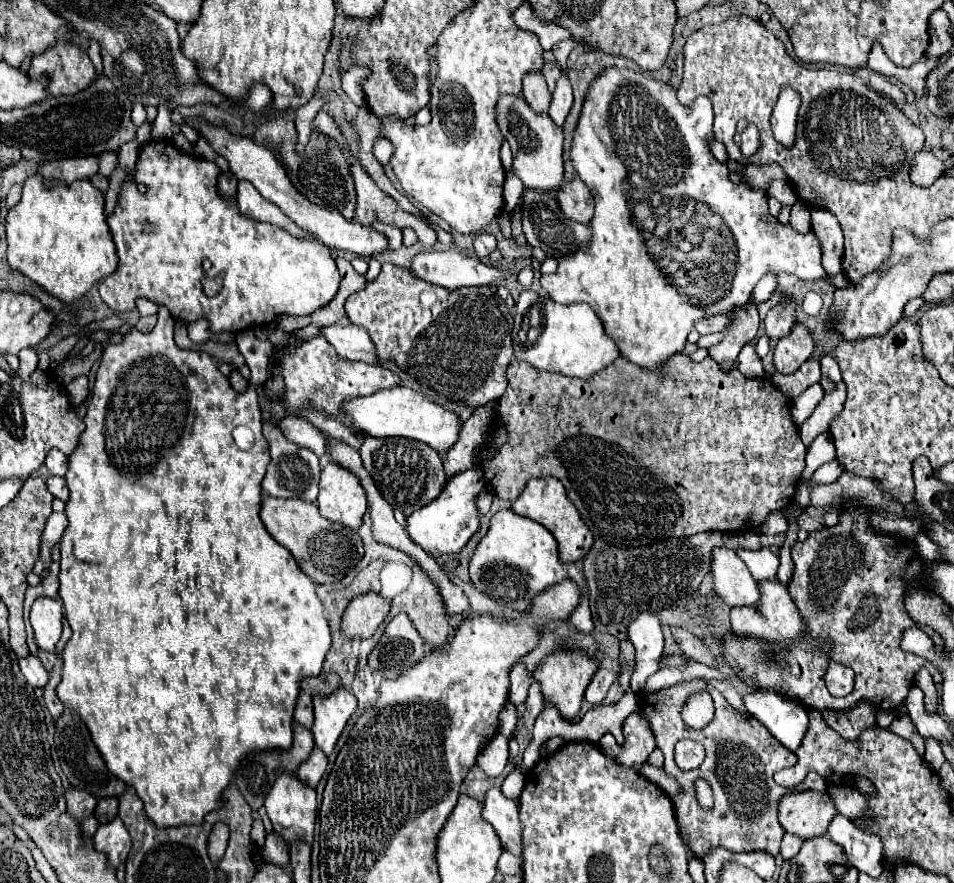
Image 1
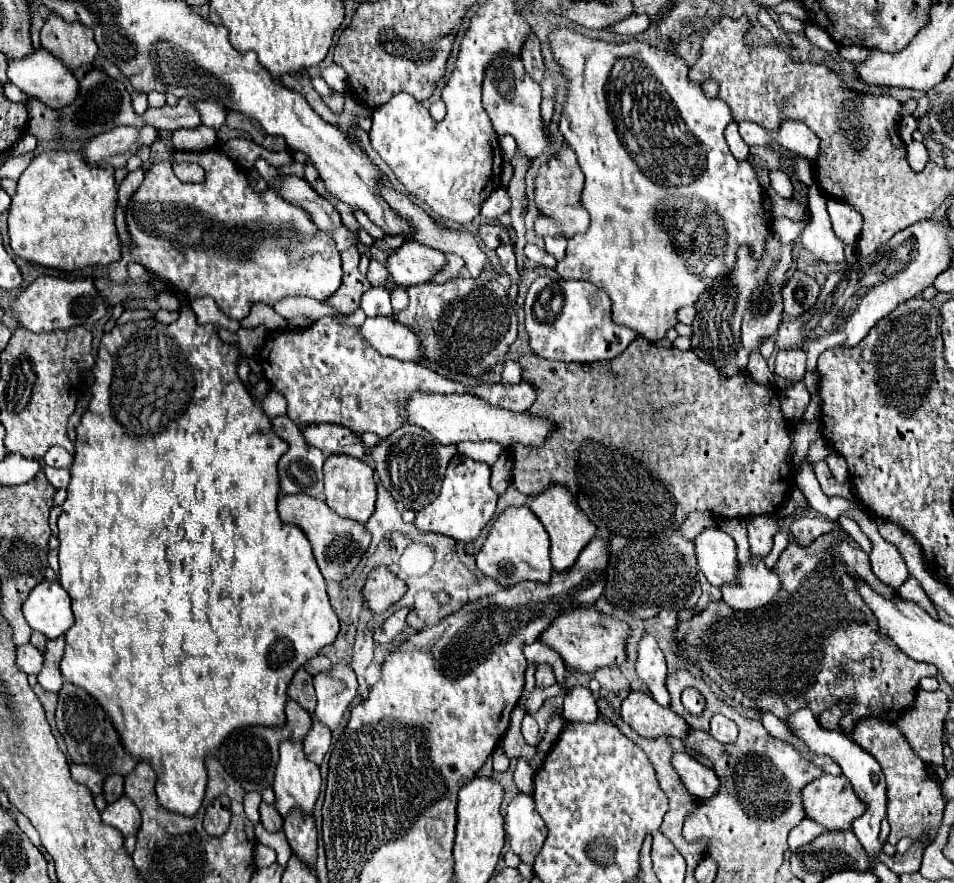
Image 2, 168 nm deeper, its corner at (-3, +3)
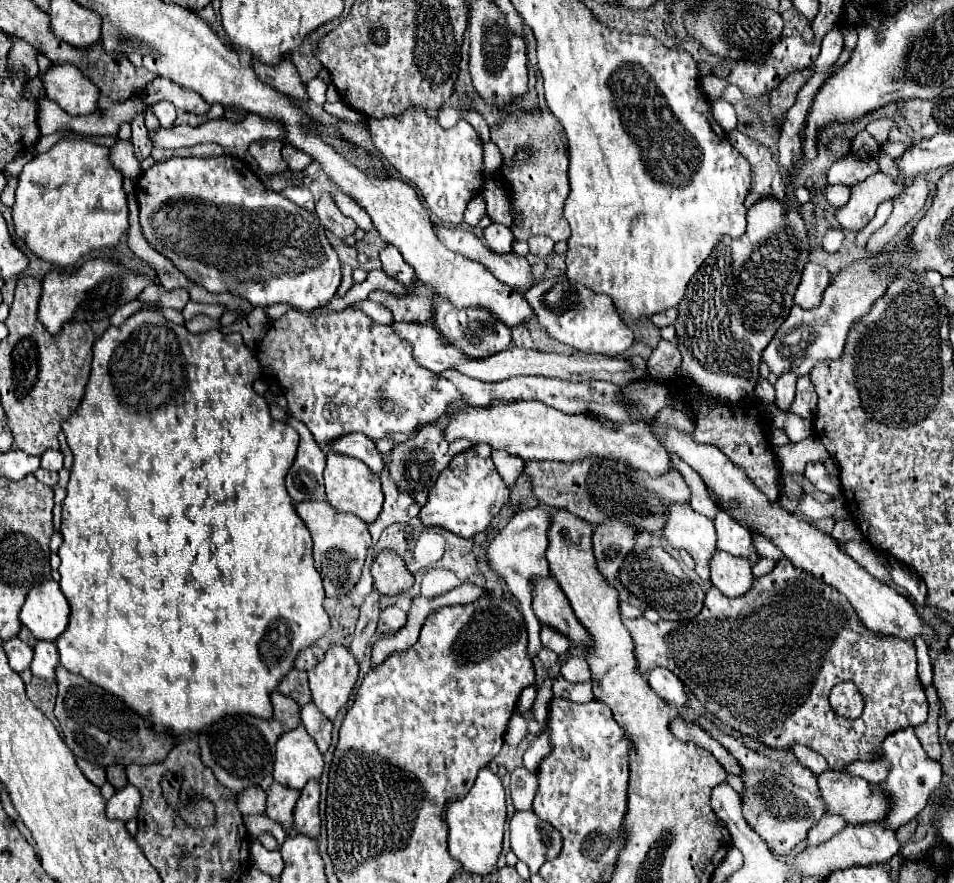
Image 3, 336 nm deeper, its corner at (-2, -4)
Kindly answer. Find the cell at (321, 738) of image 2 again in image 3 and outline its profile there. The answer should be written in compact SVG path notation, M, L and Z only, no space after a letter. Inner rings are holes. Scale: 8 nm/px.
M313 702L301 706L301 722L305 724L307 732L313 736L313 740L317 742L319 750L325 754L329 744L331 744L331 730L333 730L333 722L329 718L325 718L317 706Z

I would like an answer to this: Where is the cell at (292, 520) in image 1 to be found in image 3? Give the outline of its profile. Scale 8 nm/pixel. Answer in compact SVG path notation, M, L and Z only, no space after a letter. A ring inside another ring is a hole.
M319 500L319 502L299 502L297 514L301 520L307 524L313 542L313 558L315 558L315 568L323 578L325 586L325 596L335 598L347 594L361 576L361 568L367 556L367 550L371 546L371 534L367 530L367 524L345 512L337 512L329 502Z

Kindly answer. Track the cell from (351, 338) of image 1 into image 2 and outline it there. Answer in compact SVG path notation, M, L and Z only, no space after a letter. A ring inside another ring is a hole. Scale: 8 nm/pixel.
M368 317L362 327L358 327L362 341L370 343L380 355L394 357L400 361L420 361L422 351L418 337L390 317Z

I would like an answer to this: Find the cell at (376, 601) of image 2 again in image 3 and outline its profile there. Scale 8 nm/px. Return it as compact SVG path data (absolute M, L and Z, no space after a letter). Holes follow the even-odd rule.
M381 550L377 554L375 562L371 564L371 574L375 588L387 596L405 592L413 586L413 574L407 570L403 558L393 550Z

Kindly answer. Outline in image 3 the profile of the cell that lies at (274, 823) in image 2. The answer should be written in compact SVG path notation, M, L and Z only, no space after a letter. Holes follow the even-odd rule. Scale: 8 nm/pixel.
M261 786L245 788L237 794L237 808L243 816L249 814L263 814L265 812L265 792Z

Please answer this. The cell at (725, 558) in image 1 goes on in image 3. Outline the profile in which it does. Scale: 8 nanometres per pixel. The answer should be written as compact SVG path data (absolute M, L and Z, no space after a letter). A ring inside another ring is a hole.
M667 504L663 514L663 538L675 550L687 550L697 562L695 572L703 580L709 580L709 558L717 548L713 520L695 512L689 504Z

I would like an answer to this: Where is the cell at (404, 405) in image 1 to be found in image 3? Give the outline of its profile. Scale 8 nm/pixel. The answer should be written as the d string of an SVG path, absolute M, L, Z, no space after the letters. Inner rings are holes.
M519 400L519 402L513 402L513 404L501 404L501 406L491 406L491 408L469 408L467 412L457 412L455 416L451 418L445 418L443 420L443 426L445 426L445 438L449 438L449 442L453 440L459 440L459 438L469 438L471 444L489 444L491 448L503 448L507 450L509 454L513 456L519 456L523 460L559 460L559 462L577 462L581 458L587 458L587 456L599 456L599 458L613 458L613 460L619 460L619 462L625 462L633 468L639 468L639 470L645 470L647 474L651 476L663 476L667 474L669 470L673 470L673 462L671 462L671 456L669 452L657 442L657 438L653 438L653 434L649 434L649 428L645 424L637 424L637 422L615 422L615 420L605 420L601 422L601 418L593 416L593 414L565 414L561 410L555 410L543 402L537 402L537 400Z

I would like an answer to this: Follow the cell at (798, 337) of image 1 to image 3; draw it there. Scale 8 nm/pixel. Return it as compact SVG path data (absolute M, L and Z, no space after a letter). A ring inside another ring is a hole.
M793 372L789 374L783 374L777 384L775 384L775 404L781 408L781 410L787 410L795 398L795 382L797 382L797 376L793 376Z

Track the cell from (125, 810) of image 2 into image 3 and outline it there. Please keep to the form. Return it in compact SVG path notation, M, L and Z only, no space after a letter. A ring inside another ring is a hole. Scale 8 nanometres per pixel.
M127 784L125 788L117 790L113 794L113 798L107 802L107 816L113 820L131 820L137 816L137 810L139 810L139 804L141 804L141 794L139 790L133 786L133 784Z

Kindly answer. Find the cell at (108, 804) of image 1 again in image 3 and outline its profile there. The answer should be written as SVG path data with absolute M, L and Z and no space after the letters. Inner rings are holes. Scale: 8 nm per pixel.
M113 764L107 768L107 780L117 788L121 790L125 784L127 784L127 776L125 776L125 766L121 764Z

